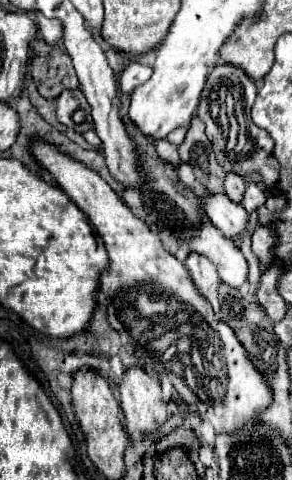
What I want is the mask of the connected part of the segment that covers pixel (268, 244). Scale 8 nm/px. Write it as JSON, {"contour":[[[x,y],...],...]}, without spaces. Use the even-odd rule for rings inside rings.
{"contour":[[[259,227],[252,234],[252,251],[260,263],[272,263],[274,249],[276,249],[276,235],[268,227]]]}

